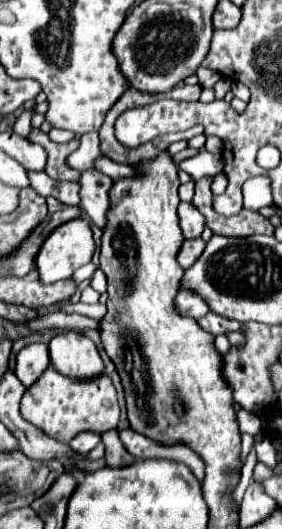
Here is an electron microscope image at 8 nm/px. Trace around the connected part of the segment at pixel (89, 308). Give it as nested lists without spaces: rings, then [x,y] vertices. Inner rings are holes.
[[[79,302],[79,304],[61,306],[61,312],[65,312],[65,314],[77,312],[77,314],[83,314],[83,316],[91,316],[91,318],[103,320],[103,316],[107,314],[107,308],[103,304],[99,304],[99,302],[97,304],[83,304],[83,302]]]

